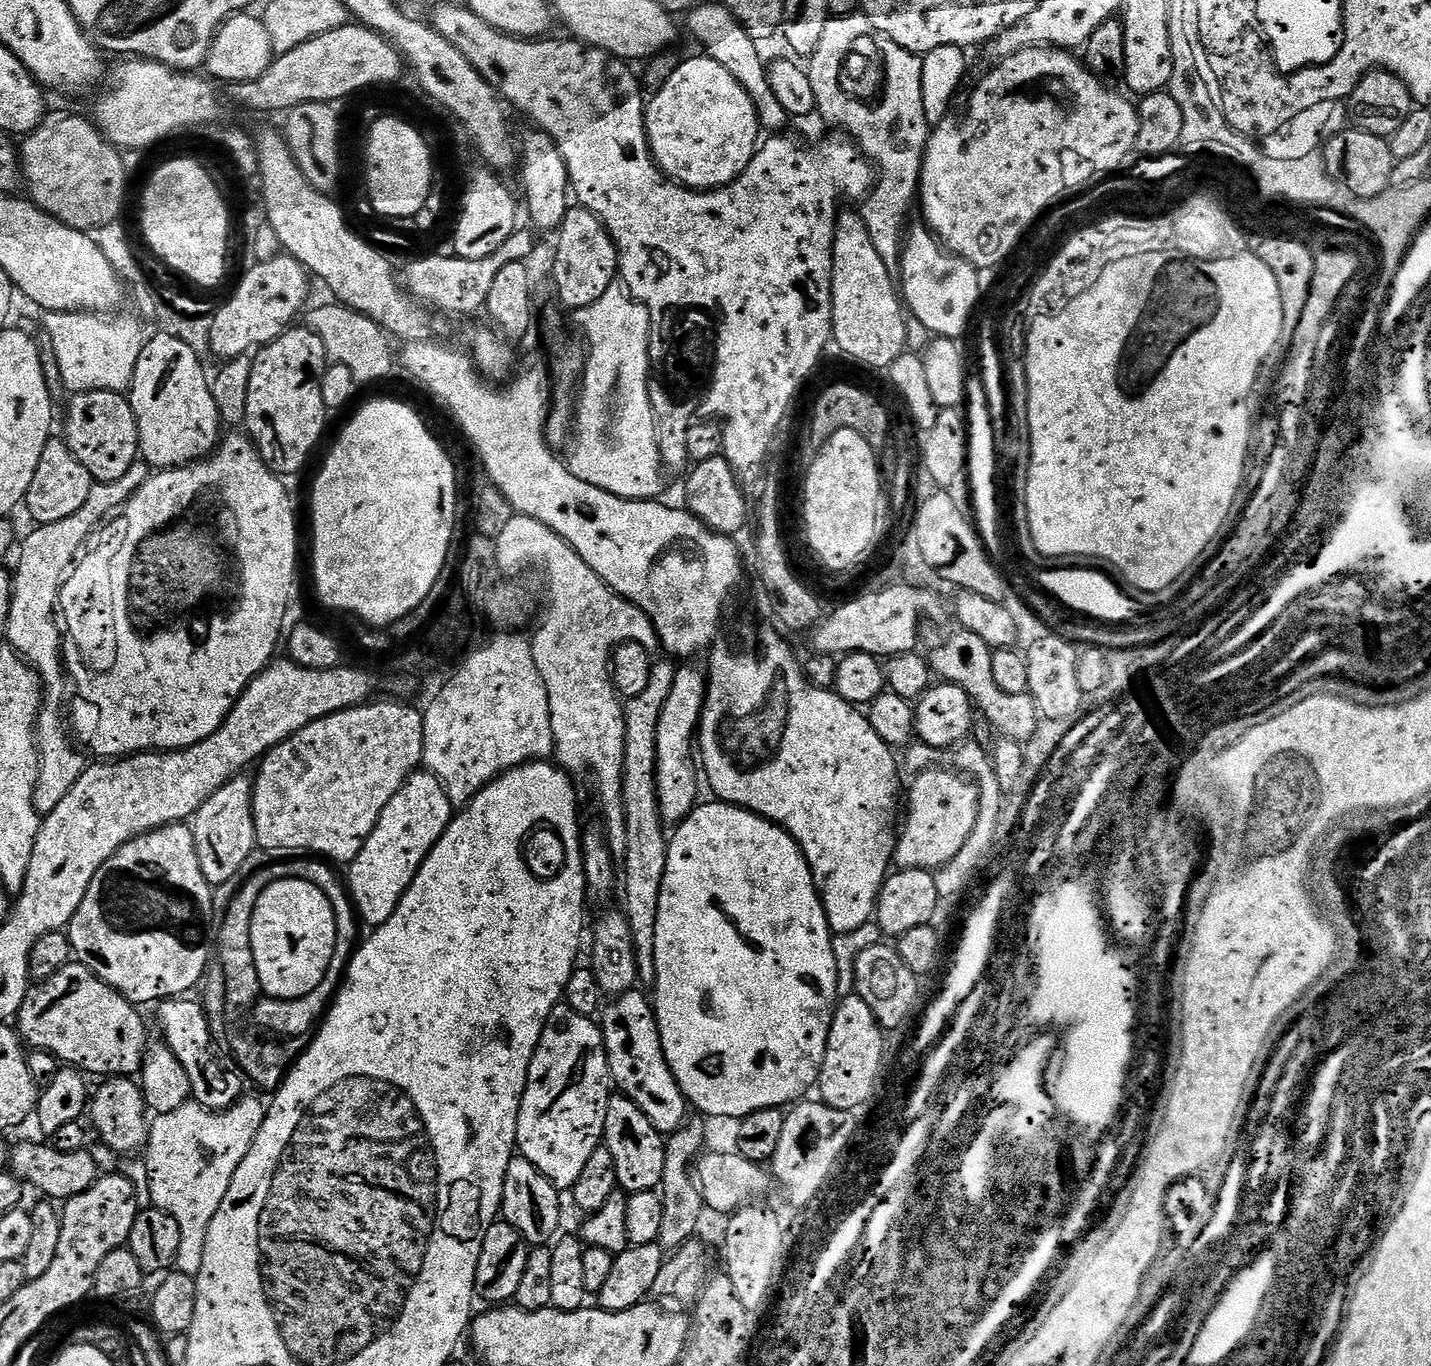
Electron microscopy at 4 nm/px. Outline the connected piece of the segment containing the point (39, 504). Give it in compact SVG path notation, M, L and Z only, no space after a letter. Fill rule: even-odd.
M49 439L28 492L11 514L11 522L22 534L31 532L33 528L41 524L62 522L62 518L70 518L70 514L78 514L78 510L86 506L86 498L90 498L93 483L92 476L82 466L82 462L74 458L74 454L63 439Z

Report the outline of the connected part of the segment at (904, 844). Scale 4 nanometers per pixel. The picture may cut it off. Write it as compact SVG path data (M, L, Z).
M937 766L917 771L915 775L908 788L908 813L904 816L904 829L896 844L894 840L894 864L900 870L935 870L950 863L954 854L962 850L966 838L970 838L976 825L980 797L975 787L955 771Z

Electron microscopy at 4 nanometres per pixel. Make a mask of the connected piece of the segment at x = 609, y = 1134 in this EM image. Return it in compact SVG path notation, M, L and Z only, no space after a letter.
M627 1098L619 1099L613 1099L608 1105L602 1141L603 1147L610 1150L610 1158L614 1160L617 1185L628 1194L659 1189L663 1182L665 1141L661 1133L640 1113L636 1104Z

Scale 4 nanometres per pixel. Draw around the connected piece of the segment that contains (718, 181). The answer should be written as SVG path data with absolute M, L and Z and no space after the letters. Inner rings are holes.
M707 54L696 56L693 60L681 59L679 63L677 63L676 69L670 74L670 78L666 78L666 82L661 88L655 89L651 95L652 97L650 95L647 97L644 106L645 130L648 135L648 144L652 151L655 164L664 172L669 180L675 181L677 184L683 185L686 188L715 190L718 188L727 188L728 185L732 184L744 173L746 166L752 161L752 156L758 147L758 141L762 136L762 127L759 118L756 116L754 102L751 101L750 94L746 92L743 86L741 86L718 61L713 60L712 57Z

